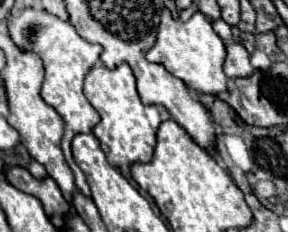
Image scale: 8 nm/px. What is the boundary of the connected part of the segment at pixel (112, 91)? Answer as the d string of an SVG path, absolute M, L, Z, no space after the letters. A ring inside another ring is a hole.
M122 63L116 69L94 65L84 79L84 95L100 115L100 123L94 127L94 135L100 141L106 157L114 165L132 165L136 161L146 163L152 159L156 145L156 129L162 121L170 119L170 113L162 105L144 105L136 91L136 81L130 65Z

